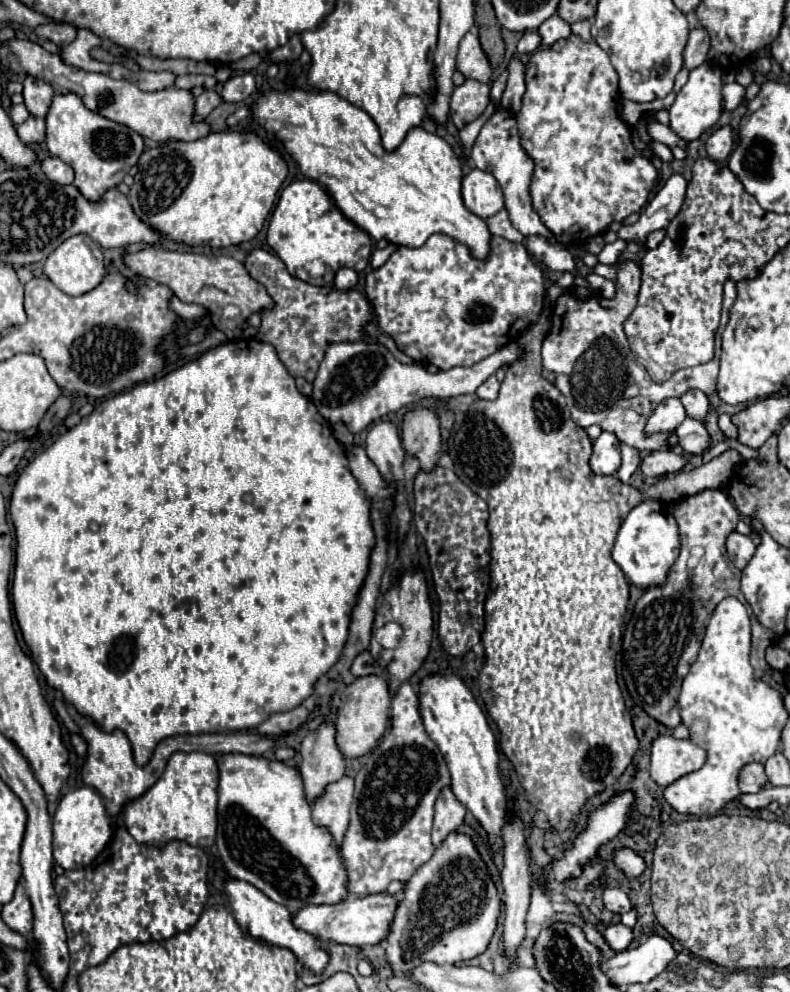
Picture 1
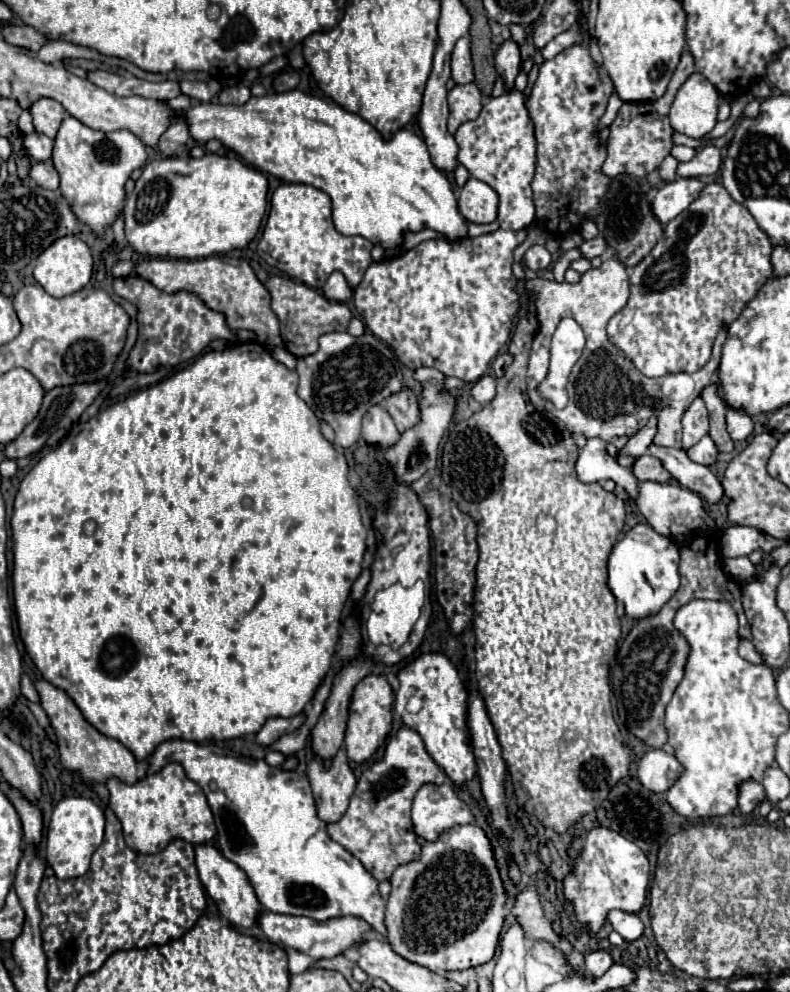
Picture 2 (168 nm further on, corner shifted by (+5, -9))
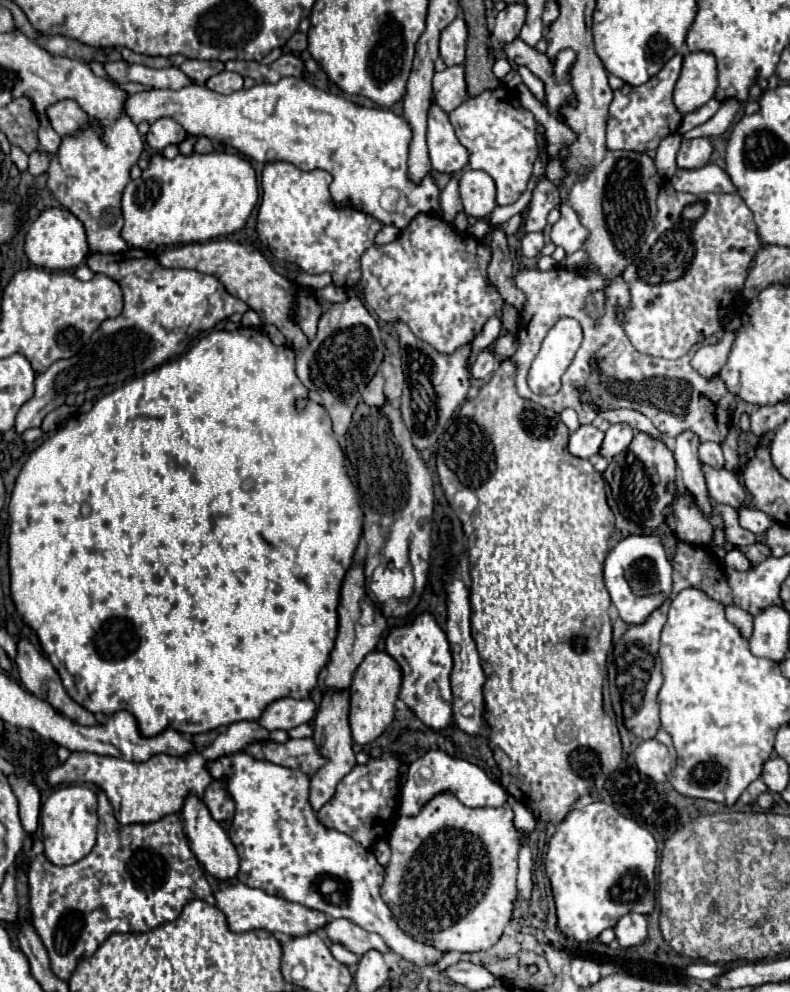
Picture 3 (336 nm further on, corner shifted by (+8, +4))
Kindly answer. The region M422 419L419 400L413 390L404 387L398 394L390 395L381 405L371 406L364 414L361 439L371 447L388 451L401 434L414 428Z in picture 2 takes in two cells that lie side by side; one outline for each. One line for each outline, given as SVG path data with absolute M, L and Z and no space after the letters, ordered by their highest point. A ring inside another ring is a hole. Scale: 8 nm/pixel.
M404 387L398 394L390 395L381 405L396 423L400 435L414 428L422 419L419 400L408 387Z
M382 405L371 406L364 414L361 426L361 439L371 447L381 447L388 451L398 442L400 433L396 423Z

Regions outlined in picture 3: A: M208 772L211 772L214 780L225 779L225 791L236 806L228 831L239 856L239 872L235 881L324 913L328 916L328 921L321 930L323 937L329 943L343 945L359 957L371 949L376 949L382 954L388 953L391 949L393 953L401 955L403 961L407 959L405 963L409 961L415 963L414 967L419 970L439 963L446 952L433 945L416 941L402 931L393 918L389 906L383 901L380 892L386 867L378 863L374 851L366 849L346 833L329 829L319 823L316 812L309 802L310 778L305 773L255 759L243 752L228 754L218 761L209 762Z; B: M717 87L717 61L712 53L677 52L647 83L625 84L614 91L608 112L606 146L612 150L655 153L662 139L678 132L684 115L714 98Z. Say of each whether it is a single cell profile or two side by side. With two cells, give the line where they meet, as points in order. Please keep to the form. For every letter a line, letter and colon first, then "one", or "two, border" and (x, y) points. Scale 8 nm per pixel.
A: two, border (328, 918), (345, 917), (362, 926), (367, 931), (376, 932), (389, 949)
B: two, border (683, 53), (680, 71), (672, 92), (672, 100), (676, 108), (683, 115)

